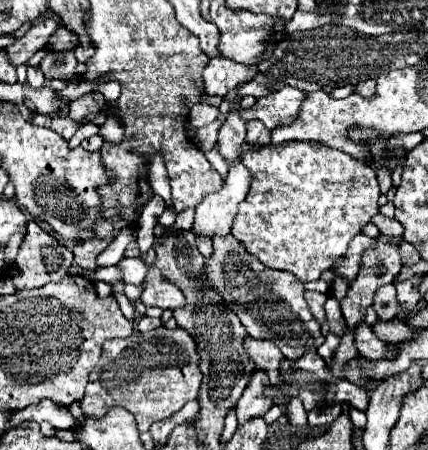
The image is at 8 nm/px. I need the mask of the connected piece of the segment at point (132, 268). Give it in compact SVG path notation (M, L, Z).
M128 257L128 259L120 259L116 263L118 271L122 273L124 283L134 283L140 285L142 277L146 275L146 263L142 257Z

